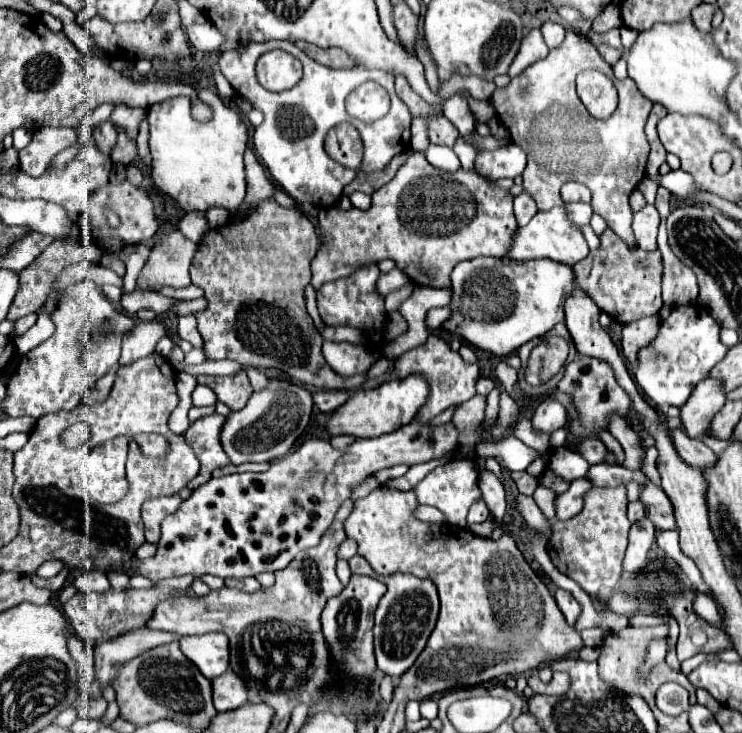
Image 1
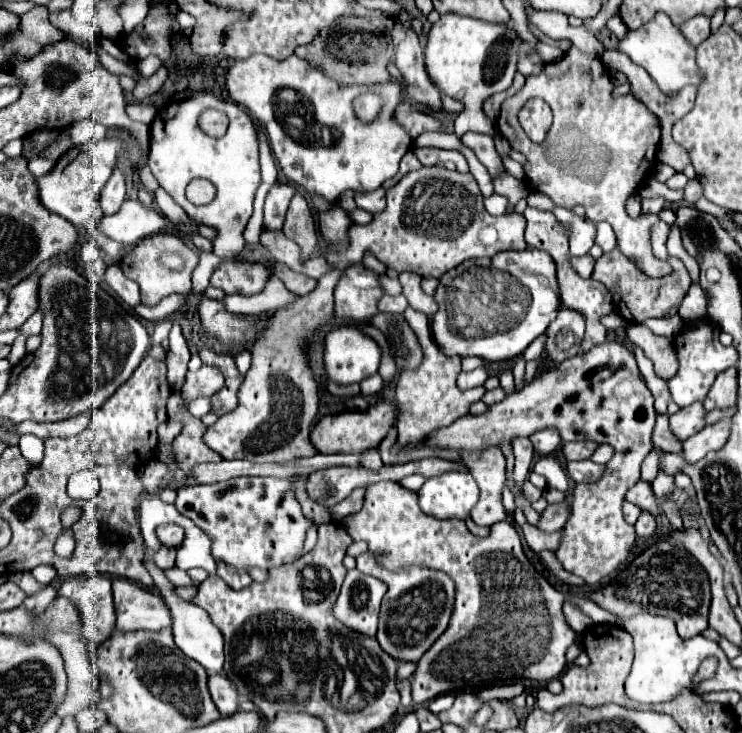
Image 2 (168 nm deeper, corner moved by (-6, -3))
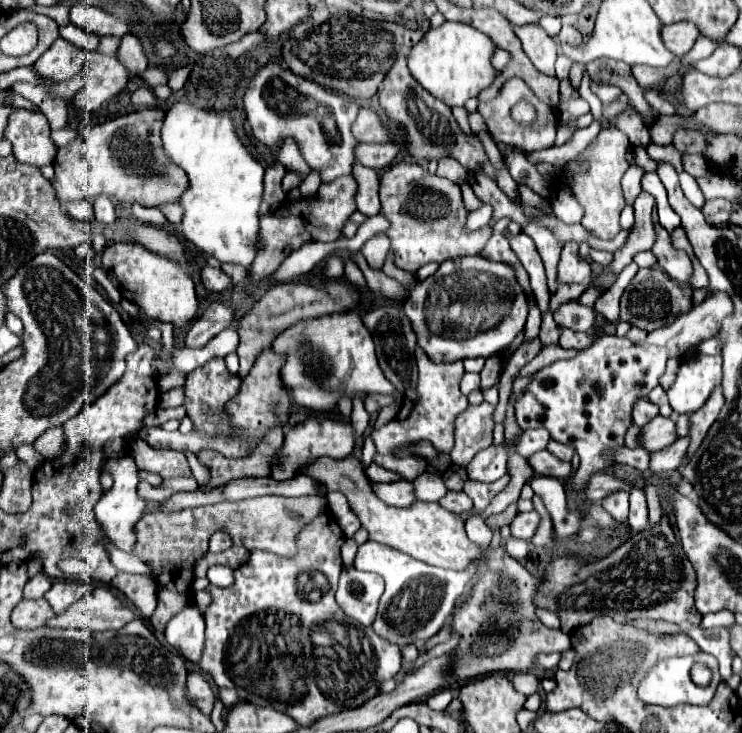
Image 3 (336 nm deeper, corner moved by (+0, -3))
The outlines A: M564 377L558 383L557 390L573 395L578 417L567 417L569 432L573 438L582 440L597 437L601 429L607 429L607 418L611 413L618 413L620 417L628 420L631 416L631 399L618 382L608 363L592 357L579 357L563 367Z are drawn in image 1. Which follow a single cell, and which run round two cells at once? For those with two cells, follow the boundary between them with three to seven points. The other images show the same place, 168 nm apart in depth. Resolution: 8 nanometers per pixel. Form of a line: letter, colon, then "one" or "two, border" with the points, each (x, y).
A: one

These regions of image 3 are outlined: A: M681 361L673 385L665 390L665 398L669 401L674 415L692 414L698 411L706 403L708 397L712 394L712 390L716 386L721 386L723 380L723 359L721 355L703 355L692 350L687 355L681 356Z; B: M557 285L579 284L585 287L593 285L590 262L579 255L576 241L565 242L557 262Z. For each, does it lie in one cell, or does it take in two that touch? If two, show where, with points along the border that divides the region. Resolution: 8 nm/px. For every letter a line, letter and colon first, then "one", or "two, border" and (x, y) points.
A: one
B: one

